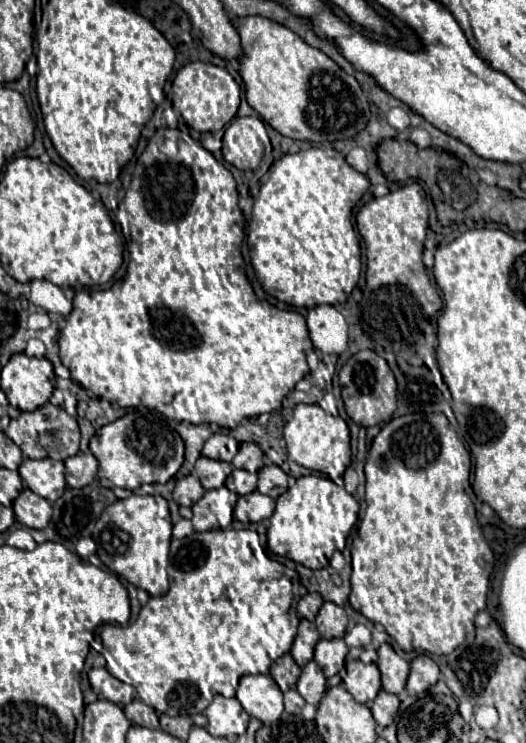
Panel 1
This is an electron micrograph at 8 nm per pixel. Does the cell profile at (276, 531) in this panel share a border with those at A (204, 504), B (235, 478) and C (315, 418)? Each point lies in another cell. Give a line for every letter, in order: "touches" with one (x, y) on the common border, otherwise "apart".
A: apart
B: apart
C: touches (328, 477)

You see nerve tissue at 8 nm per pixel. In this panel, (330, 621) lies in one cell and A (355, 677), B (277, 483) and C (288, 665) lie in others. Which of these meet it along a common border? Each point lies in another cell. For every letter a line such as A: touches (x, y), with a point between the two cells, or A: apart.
A: apart
B: apart
C: apart

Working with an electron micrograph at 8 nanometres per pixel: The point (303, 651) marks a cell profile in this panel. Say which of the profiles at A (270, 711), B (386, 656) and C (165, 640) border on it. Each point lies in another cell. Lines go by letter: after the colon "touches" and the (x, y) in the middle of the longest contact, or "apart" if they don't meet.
A: apart
B: apart
C: touches (295, 635)

